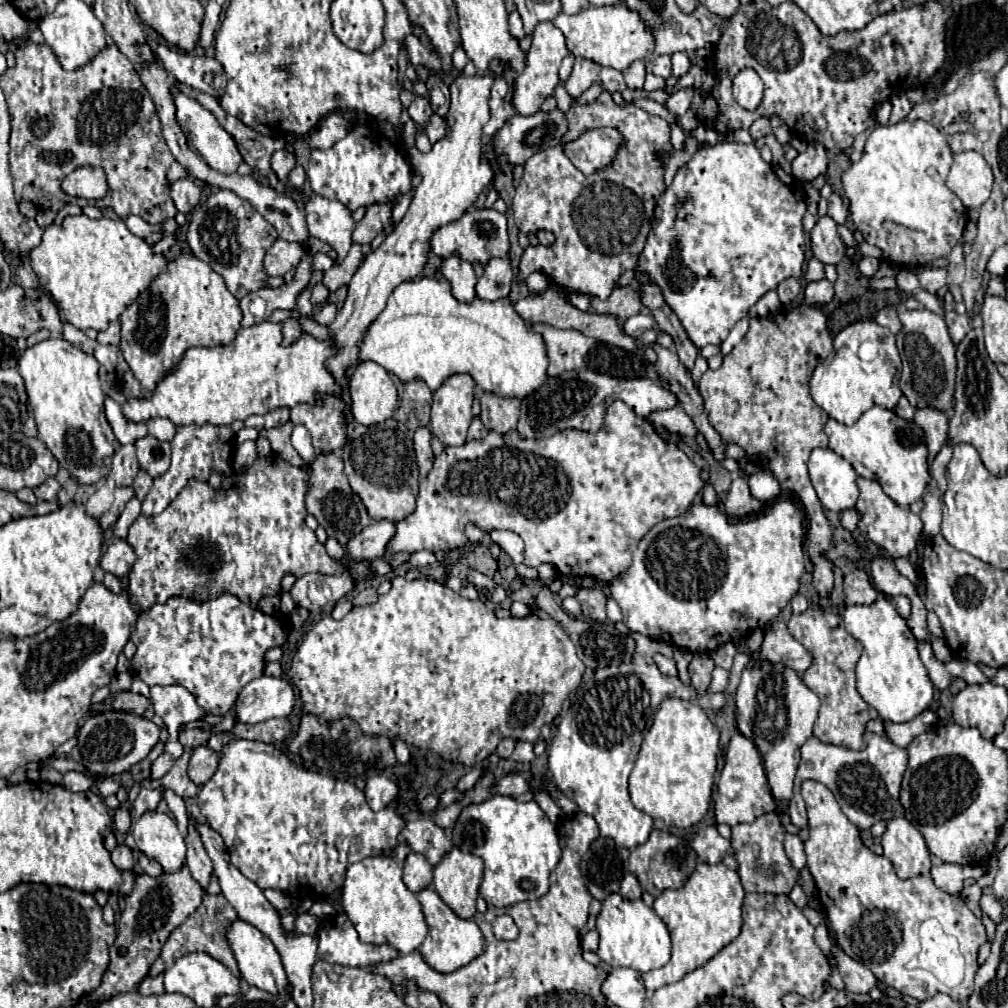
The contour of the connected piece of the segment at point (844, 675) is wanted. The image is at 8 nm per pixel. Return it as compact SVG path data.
M810 607L804 613L792 615L788 621L788 631L814 657L812 667L802 675L804 683L822 701L818 721L814 725L814 735L824 743L832 743L848 749L862 749L864 747L862 735L866 731L866 723L870 719L878 719L878 711L870 707L856 689L856 663L862 655L860 643L844 629L838 611L822 609L822 607Z

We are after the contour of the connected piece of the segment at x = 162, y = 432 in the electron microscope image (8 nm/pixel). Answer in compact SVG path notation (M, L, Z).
M154 417L154 419L148 419L148 433L160 441L170 441L174 435L176 435L176 425L170 421L170 419L164 419L164 417Z

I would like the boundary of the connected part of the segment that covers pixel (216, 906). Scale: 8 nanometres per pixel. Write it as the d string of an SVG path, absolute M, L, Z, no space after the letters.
M204 895L202 897L202 905L180 925L176 927L166 945L162 947L162 953L160 957L156 959L156 963L152 965L150 969L150 975L156 975L156 971L166 971L176 959L180 959L182 955L186 953L192 953L192 951L206 951L208 955L212 955L214 959L220 959L220 963L224 963L238 979L240 979L240 971L238 971L238 965L236 965L236 959L234 959L234 953L230 949L230 943L228 943L228 929L230 925L238 919L234 907L224 899L224 895Z

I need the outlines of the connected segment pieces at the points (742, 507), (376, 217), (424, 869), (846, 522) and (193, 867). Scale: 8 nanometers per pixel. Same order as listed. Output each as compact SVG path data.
M734 479L732 481L732 489L728 493L728 499L724 503L724 509L728 515L732 517L752 517L758 515L764 509L764 501L758 501L756 497L752 497L750 489L748 489L748 479Z
M374 203L368 207L362 221L356 223L356 231L352 233L352 239L360 245L372 243L374 237L386 231L388 219L392 217L392 203Z
M410 853L404 861L404 883L410 891L418 893L432 885L432 865L420 853Z
M842 511L840 513L840 525L848 531L854 531L858 527L858 521L860 521L860 513L856 513L856 511Z
M192 821L188 825L188 837L186 837L186 843L188 843L188 869L194 877L194 881L206 889L208 883L210 883L210 877L212 877L212 861L208 859L202 843L200 843L200 835L196 833L196 829L192 827Z

